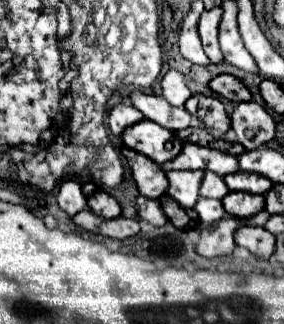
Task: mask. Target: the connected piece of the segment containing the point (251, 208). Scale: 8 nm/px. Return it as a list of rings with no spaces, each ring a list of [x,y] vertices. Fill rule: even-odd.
[[[228,193],[224,199],[224,209],[238,219],[248,219],[254,217],[264,209],[264,195],[254,195],[254,193]]]

